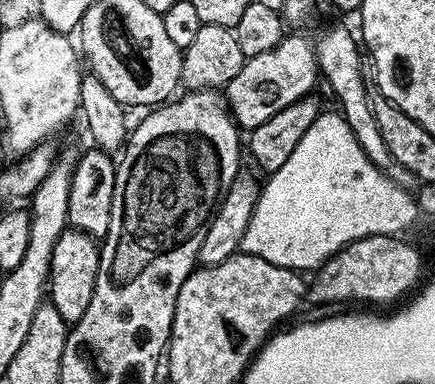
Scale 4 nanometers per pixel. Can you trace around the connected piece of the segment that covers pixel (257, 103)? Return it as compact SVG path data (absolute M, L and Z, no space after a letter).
M292 31L272 49L245 60L242 71L226 86L226 104L233 121L241 130L251 131L284 107L309 96L317 88L316 46L311 40Z

